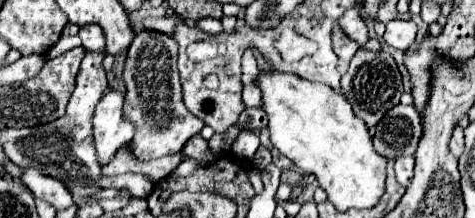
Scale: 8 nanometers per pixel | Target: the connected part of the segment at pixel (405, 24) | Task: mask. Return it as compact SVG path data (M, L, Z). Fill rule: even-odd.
M389 21L383 39L391 47L407 51L415 43L415 35L417 35L417 25L413 21Z

